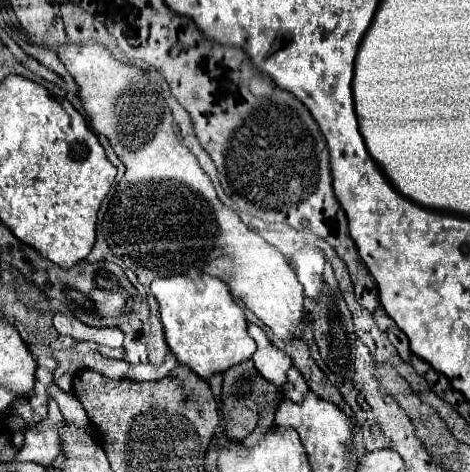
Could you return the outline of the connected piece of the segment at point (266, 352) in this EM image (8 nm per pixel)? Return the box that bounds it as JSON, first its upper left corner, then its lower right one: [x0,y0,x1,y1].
[249,323,293,387]

